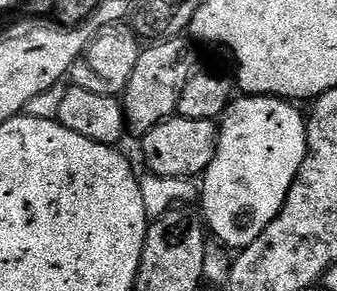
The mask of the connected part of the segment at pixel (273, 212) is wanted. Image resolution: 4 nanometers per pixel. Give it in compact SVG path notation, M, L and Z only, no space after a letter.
M237 96L219 119L217 151L199 182L199 214L208 233L212 237L214 234L222 242L218 243L230 251L240 252L250 246L261 235L263 228L279 216L287 200L287 192L303 164L307 149L307 118L293 106L296 105L292 101L272 96Z

